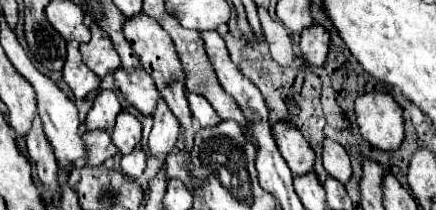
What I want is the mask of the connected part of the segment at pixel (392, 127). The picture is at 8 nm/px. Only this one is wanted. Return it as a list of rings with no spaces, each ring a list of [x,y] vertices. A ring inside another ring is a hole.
[[[372,91],[356,99],[354,111],[362,137],[384,151],[394,151],[404,139],[404,119],[400,105],[388,93]]]

